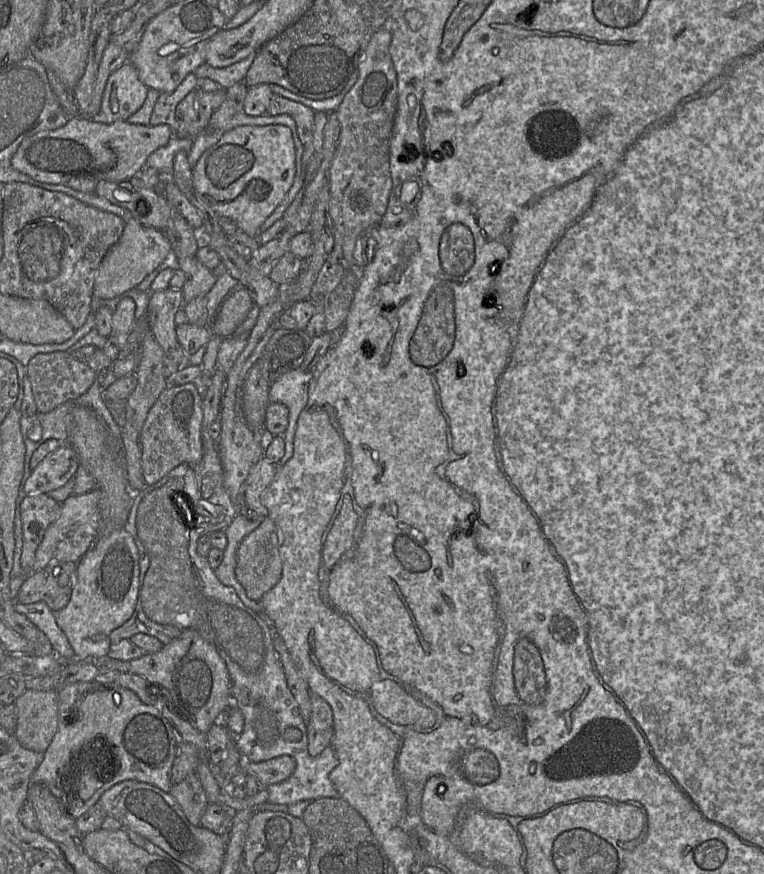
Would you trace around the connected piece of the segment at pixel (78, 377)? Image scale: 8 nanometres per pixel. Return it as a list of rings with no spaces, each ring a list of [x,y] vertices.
[[[68,351],[36,354],[26,366],[37,411],[48,413],[60,404],[74,401],[93,384],[97,373],[86,363],[80,362]]]

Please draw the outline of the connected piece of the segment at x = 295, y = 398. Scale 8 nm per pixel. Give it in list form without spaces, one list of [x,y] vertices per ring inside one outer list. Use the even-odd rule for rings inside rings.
[[[301,369],[291,370],[270,385],[269,401],[281,402],[289,410],[288,425],[283,436],[284,455],[277,466],[284,465],[293,455],[294,436],[299,414],[308,400],[308,386],[312,379],[312,372]]]

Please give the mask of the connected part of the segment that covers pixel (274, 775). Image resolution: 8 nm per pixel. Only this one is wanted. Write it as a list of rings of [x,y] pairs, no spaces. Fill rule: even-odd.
[[[280,756],[264,762],[242,761],[241,769],[257,778],[263,787],[286,780],[295,770],[295,761],[290,756]]]

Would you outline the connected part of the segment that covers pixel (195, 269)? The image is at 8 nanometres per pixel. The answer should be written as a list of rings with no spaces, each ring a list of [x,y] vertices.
[[[196,256],[177,259],[174,261],[174,265],[185,274],[185,282],[182,287],[184,303],[206,296],[217,280],[212,271]]]

